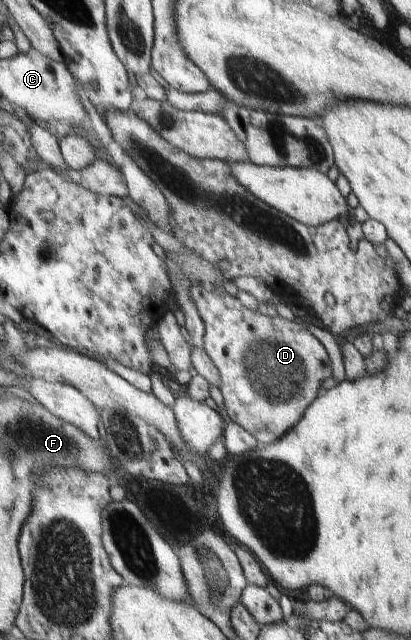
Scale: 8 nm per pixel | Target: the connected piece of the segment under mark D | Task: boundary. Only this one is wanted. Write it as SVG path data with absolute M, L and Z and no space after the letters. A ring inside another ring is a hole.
M194 283L190 297L206 324L205 350L220 370L226 412L235 423L253 433L261 443L276 443L299 421L321 393L323 380L334 376L334 366L326 346L307 328L283 316L268 317L259 310L249 310L239 298L223 290Z

